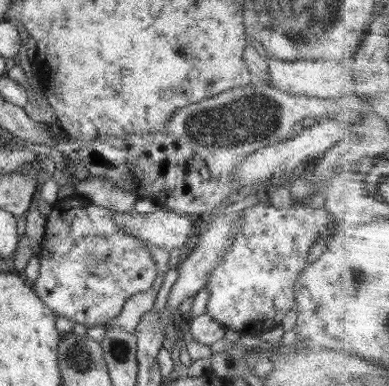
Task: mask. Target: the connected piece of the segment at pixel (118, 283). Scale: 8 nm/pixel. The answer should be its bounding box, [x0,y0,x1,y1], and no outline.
[30,193,158,329]

